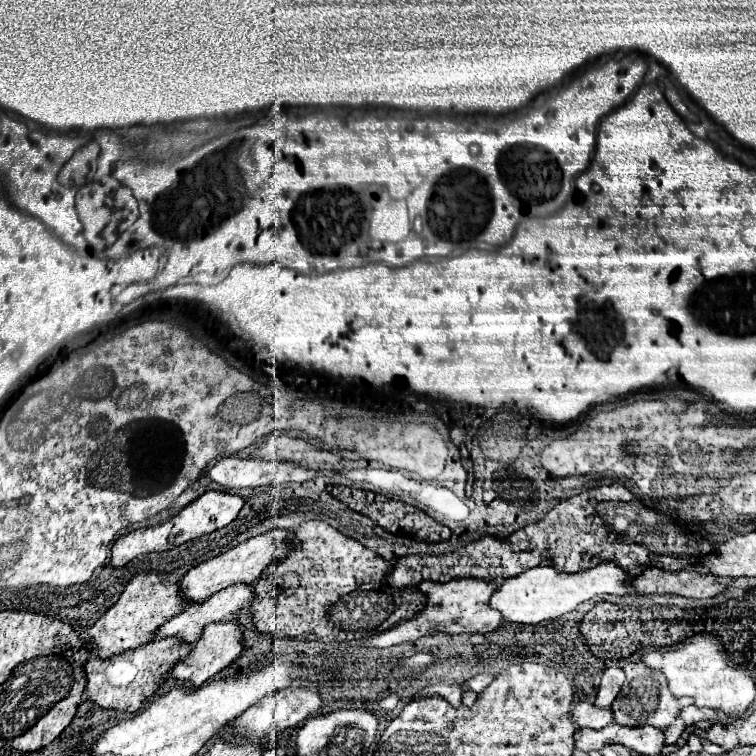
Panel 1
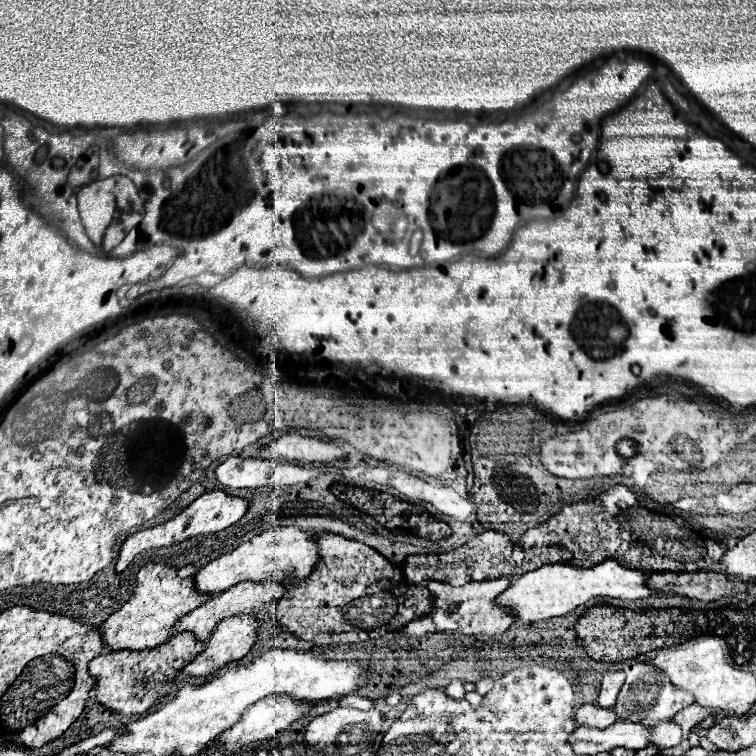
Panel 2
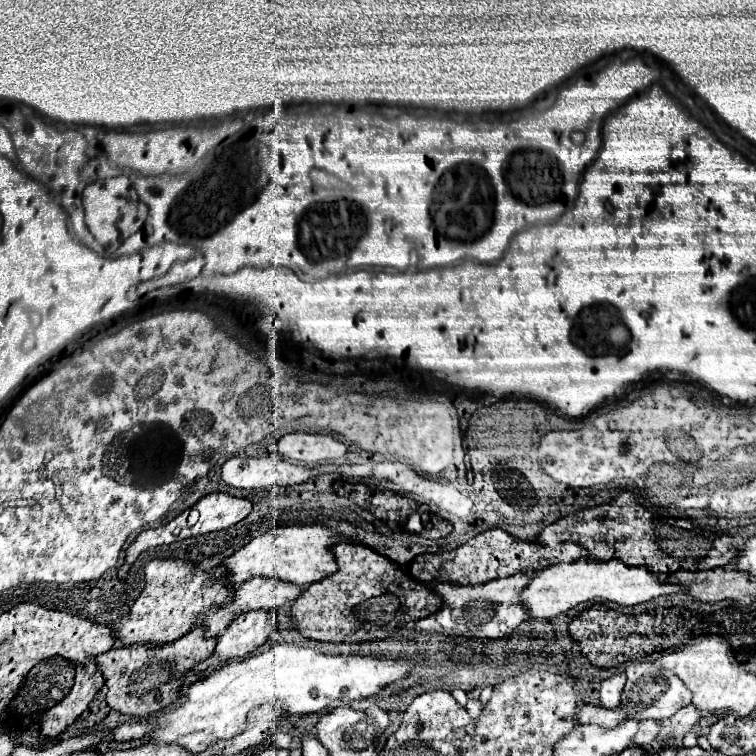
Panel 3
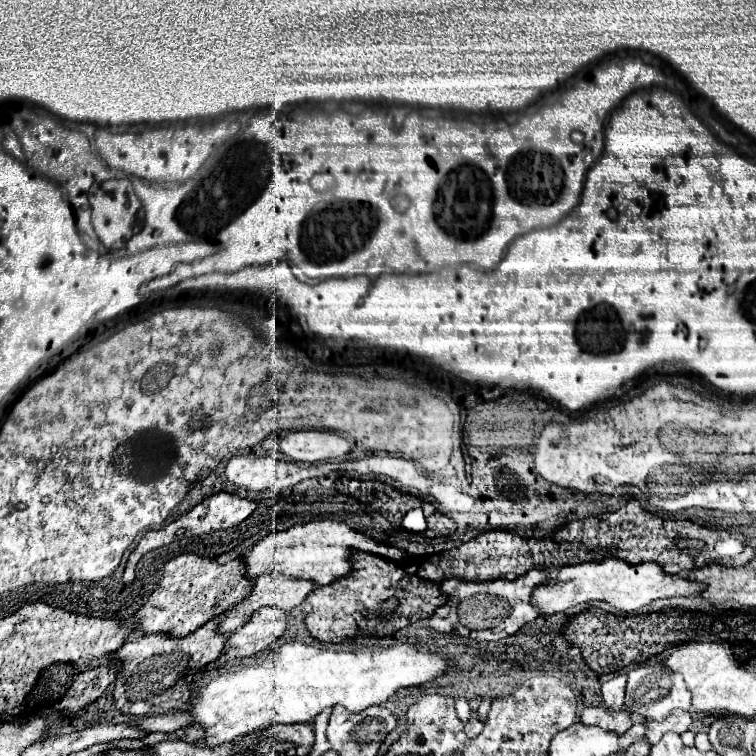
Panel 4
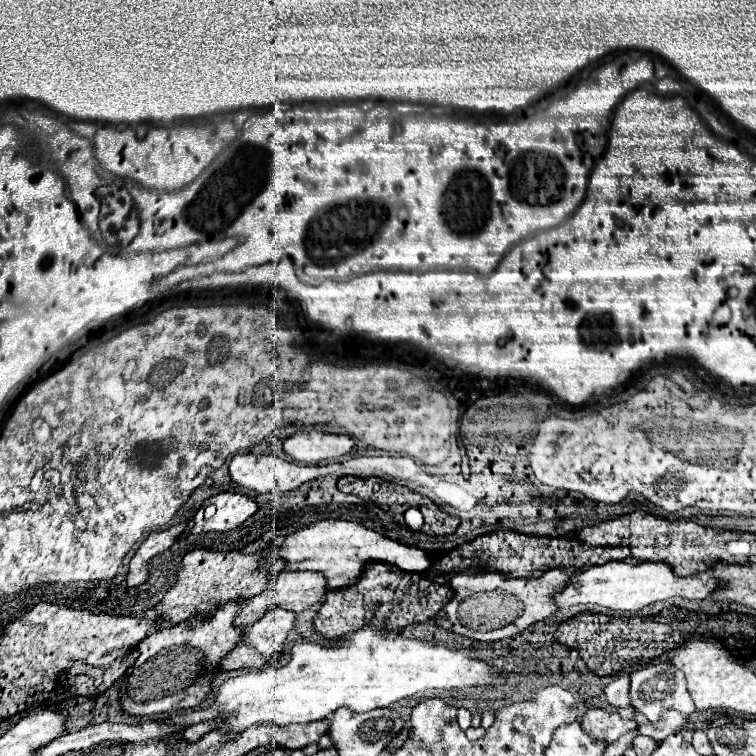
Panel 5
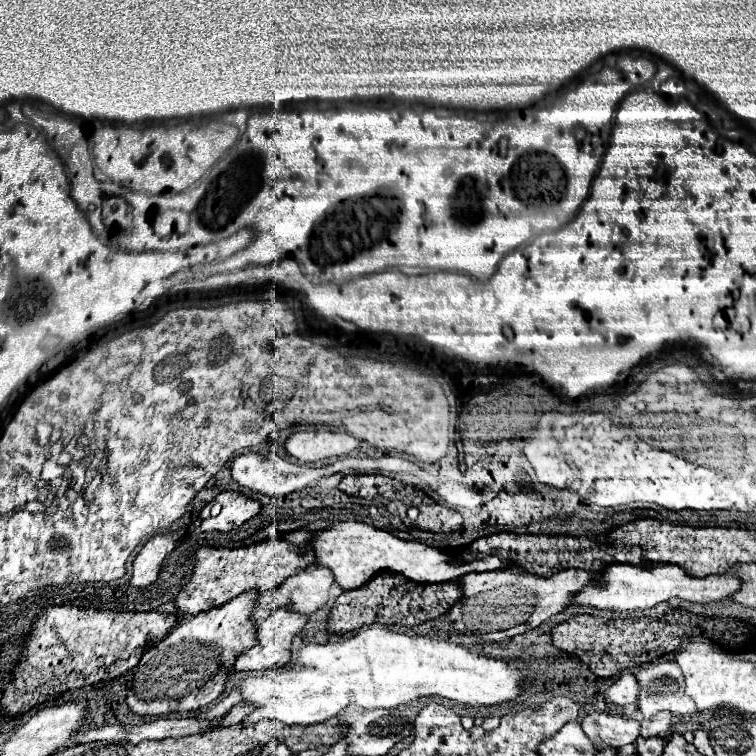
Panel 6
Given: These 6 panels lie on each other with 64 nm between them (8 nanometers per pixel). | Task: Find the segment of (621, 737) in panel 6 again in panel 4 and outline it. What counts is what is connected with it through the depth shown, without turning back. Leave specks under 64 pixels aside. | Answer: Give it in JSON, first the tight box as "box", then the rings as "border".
{"box":[580,706,632,732],"border":[[[588,706],[582,710],[580,714],[580,722],[582,724],[592,724],[604,730],[614,730],[614,732],[626,732],[632,726],[632,718],[628,712],[612,712],[606,708],[598,708],[598,706]]]}

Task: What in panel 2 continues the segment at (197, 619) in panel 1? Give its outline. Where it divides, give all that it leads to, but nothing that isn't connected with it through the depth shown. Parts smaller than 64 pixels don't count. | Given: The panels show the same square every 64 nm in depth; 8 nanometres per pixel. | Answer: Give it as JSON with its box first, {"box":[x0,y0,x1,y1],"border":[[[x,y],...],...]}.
{"box":[174,580,284,642],"border":[[[274,580],[274,582],[258,582],[258,584],[256,584],[256,582],[240,582],[240,584],[234,584],[232,588],[220,592],[220,594],[214,594],[212,600],[204,602],[202,606],[198,606],[198,608],[194,608],[192,612],[188,612],[186,616],[182,616],[182,618],[174,624],[174,630],[176,630],[176,632],[192,632],[196,640],[204,642],[204,640],[210,636],[212,628],[214,628],[220,620],[230,618],[230,616],[236,616],[236,614],[258,612],[258,610],[266,608],[270,602],[280,600],[282,596],[284,596],[284,584],[280,584],[280,582],[276,582],[276,580]]]}

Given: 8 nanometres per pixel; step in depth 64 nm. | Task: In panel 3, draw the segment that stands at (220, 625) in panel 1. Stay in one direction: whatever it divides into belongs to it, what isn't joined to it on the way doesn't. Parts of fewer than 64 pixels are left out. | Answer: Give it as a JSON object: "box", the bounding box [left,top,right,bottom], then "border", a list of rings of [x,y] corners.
{"box":[192,610,274,672],"border":[[[252,610],[236,616],[224,634],[216,636],[216,648],[210,658],[198,662],[192,670],[204,672],[216,668],[234,658],[246,658],[252,654],[272,632],[274,632],[272,614],[266,610]]]}

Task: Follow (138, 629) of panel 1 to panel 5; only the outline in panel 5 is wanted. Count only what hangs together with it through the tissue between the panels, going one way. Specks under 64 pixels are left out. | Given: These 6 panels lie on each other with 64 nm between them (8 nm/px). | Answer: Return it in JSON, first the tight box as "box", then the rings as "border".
{"box":[152,550,284,626],"border":[[[192,550],[188,552],[180,568],[176,572],[176,582],[166,590],[162,600],[152,608],[156,618],[166,622],[168,626],[176,626],[188,622],[192,618],[210,620],[214,612],[232,600],[248,600],[256,596],[256,592],[264,590],[268,584],[268,576],[284,570],[282,560],[274,560],[266,572],[258,570],[260,554],[240,554],[240,552],[210,552],[210,550]]]}

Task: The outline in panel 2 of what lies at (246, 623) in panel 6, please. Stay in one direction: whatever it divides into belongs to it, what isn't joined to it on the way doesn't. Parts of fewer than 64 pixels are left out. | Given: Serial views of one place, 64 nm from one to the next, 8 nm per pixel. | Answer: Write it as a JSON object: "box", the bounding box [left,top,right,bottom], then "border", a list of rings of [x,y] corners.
{"box":[88,632,204,716],"border":[[[182,632],[158,644],[156,648],[148,648],[140,652],[132,652],[132,650],[104,652],[88,664],[88,672],[96,680],[92,694],[102,706],[114,712],[142,716],[142,712],[152,708],[162,696],[166,696],[172,690],[174,676],[180,672],[182,664],[188,664],[196,654],[202,652],[202,648],[204,648],[202,642],[192,640],[188,632]]]}

